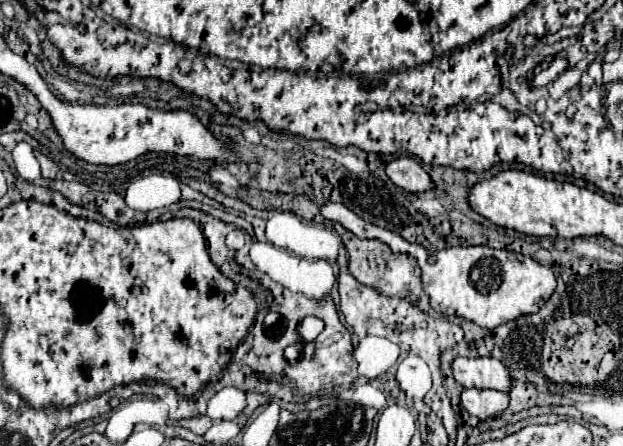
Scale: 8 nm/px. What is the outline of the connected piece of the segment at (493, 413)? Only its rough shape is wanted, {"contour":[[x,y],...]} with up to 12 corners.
{"contour":[[464,389],[464,409],[480,421],[502,415],[510,397],[492,389]]}

